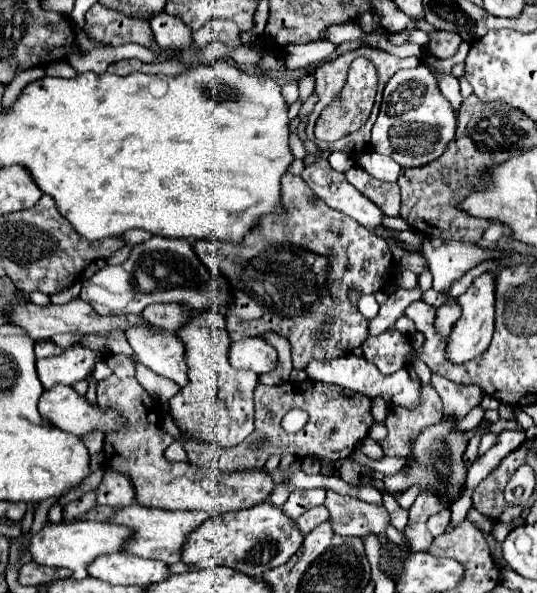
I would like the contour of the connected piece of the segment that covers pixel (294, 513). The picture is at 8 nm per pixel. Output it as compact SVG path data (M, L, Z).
M312 488L312 490L296 490L290 494L288 502L282 506L284 514L288 514L288 518L296 520L300 518L300 514L304 514L306 510L320 506L326 498L326 490L324 488Z

